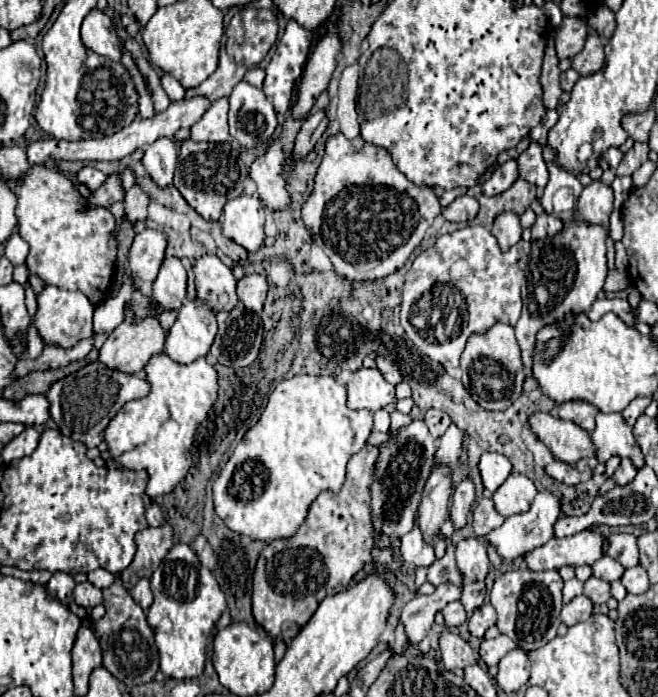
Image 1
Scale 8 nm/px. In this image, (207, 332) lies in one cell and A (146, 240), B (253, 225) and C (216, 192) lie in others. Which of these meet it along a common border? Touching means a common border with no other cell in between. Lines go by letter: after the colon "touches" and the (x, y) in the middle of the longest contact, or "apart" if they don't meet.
A: apart
B: apart
C: apart

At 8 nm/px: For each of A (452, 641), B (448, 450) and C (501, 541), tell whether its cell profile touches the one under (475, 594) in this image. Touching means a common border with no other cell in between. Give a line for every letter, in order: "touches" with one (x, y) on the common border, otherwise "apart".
A: apart
B: apart
C: apart

